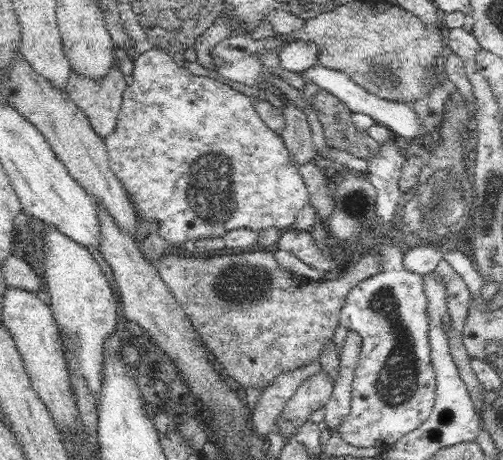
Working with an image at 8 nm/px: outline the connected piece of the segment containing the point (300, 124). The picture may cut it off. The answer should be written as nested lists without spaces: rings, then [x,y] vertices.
[[[284,97],[282,112],[285,127],[281,136],[289,150],[289,156],[301,166],[313,161],[316,151],[311,141],[311,125],[301,107]]]

